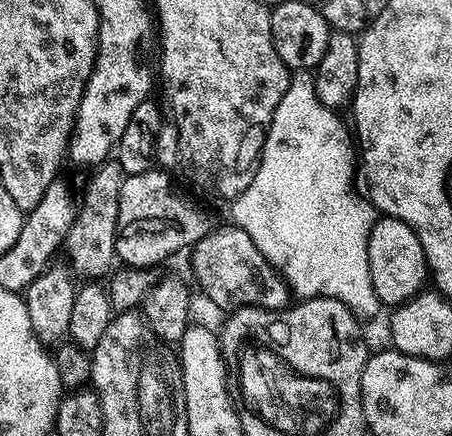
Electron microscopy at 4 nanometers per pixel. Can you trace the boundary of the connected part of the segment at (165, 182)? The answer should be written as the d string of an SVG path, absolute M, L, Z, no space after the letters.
M153 169L123 178L118 212L115 256L129 268L144 269L159 266L164 260L209 236L210 219L188 198L183 197L167 172Z

